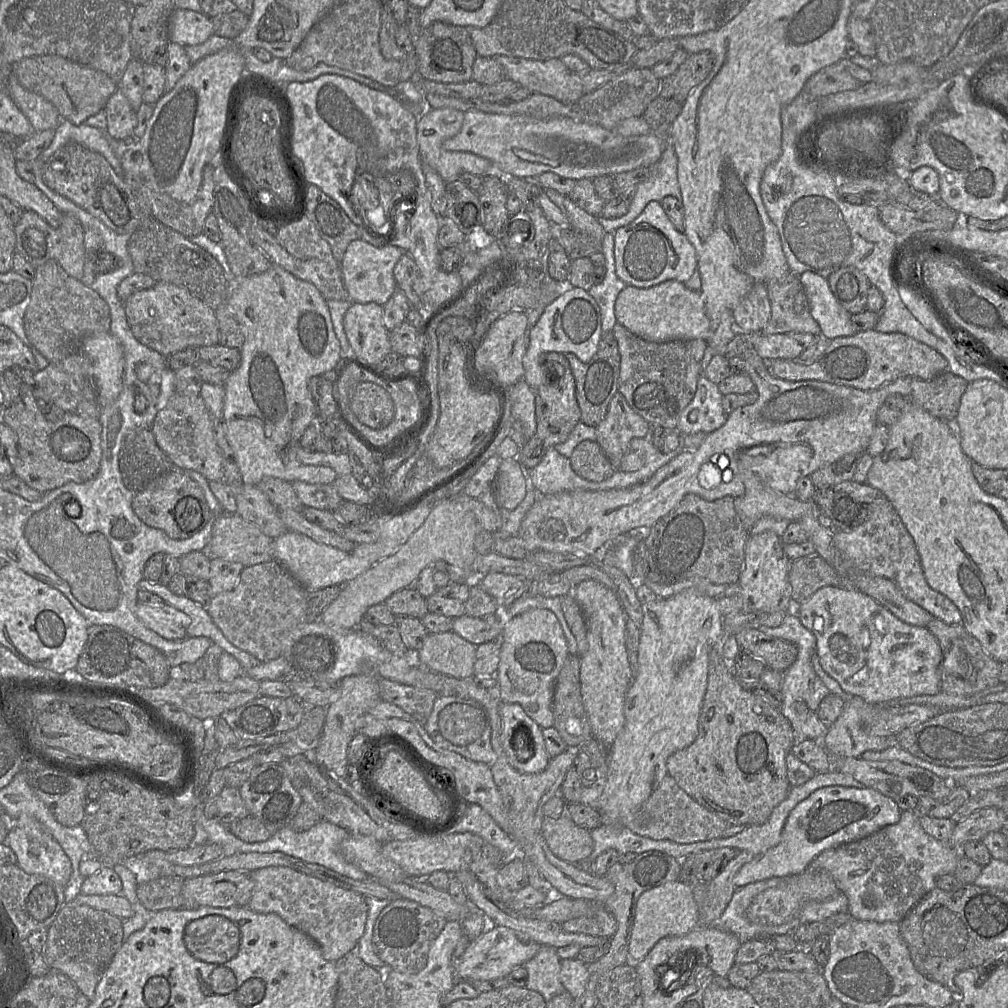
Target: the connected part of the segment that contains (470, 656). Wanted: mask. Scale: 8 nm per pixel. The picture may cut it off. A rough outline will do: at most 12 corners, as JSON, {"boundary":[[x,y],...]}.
{"boundary":[[429,633],[413,657],[433,672],[472,678],[476,648]]}

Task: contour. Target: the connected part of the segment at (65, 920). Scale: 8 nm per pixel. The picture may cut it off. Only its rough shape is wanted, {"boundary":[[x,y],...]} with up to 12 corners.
{"boundary":[[70,901],[43,956],[91,1001],[122,943],[119,917]]}

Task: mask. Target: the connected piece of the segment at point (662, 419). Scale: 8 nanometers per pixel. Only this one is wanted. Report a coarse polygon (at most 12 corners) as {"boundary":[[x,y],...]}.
{"boundary":[[618,322],[618,392],[676,430],[707,343],[654,343]]}

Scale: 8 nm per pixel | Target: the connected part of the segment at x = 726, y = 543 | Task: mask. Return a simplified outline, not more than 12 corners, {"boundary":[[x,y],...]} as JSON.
{"boundary":[[686,494],[645,534],[644,579],[736,584],[734,497]]}

